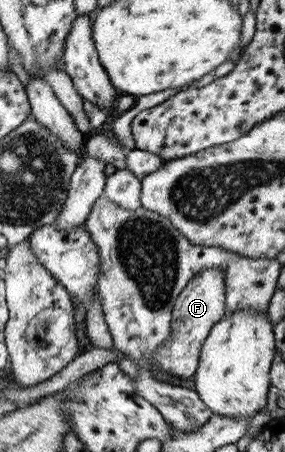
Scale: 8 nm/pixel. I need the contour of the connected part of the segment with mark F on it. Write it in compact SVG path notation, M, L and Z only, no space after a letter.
M207 269L191 279L182 287L171 310L170 336L160 343L152 353L154 363L181 379L191 379L195 373L201 344L214 323L217 323L225 311L224 277L219 269Z

